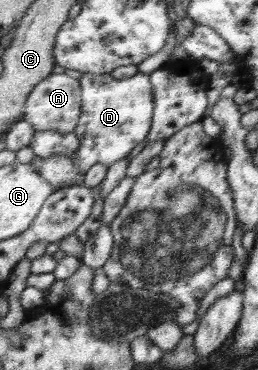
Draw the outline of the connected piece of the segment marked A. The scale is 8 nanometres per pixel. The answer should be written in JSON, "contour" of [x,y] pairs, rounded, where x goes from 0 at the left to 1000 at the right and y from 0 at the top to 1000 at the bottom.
{"contour":[[[198,197],[136,235],[97,292],[97,319],[120,327],[151,354],[221,354],[244,362],[287,357],[314,300],[314,235],[302,214],[252,197]]]}

